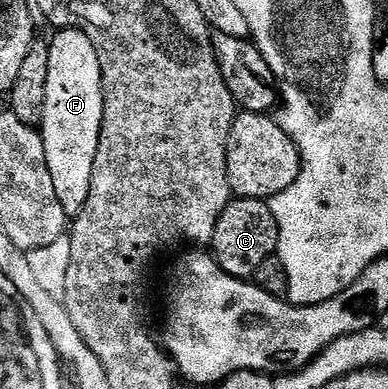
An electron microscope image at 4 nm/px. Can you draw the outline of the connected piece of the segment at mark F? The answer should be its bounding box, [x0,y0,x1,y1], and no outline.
[40,30,104,216]

